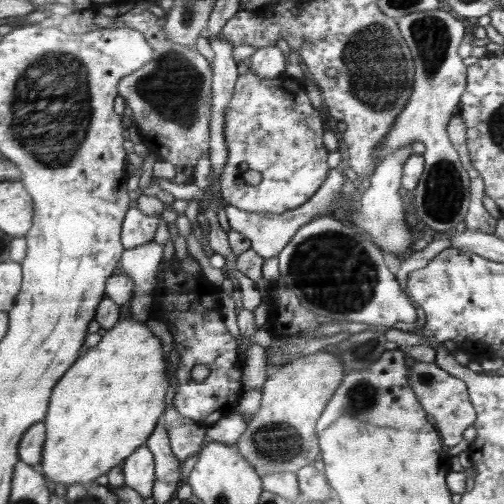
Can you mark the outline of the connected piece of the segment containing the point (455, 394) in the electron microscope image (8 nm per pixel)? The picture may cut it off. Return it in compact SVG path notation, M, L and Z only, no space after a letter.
M414 361L411 372L411 386L418 396L425 411L432 414L439 426L443 441L450 448L456 446L462 439L462 432L475 423L478 412L470 403L466 383L456 378L451 372L439 367L436 363Z

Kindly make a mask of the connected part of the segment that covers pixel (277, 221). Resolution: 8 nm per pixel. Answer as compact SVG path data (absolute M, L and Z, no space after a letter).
M341 165L333 168L331 173L328 174L327 180L320 186L319 192L315 194L315 198L312 198L311 201L304 202L304 205L298 209L286 210L283 214L255 214L254 212L239 210L236 206L226 204L226 218L228 218L231 232L234 230L242 232L248 240L251 240L251 249L256 254L262 256L262 258L267 259L276 255L279 256L280 252L290 244L300 228L303 228L310 221L315 220L316 217L328 213L328 207L334 204L335 198L338 198L340 192L342 192L341 189L344 183L343 175Z

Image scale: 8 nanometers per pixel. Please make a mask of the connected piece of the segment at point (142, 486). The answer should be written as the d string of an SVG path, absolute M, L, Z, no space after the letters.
M146 445L139 446L130 457L122 462L124 485L136 491L146 499L154 486L155 464L151 449Z

